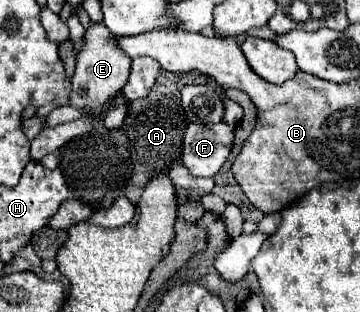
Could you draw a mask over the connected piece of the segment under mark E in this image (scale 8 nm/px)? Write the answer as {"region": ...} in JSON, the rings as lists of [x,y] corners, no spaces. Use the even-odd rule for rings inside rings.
{"region":[[[102,22],[90,24],[90,28],[84,32],[82,48],[76,52],[76,70],[72,76],[72,106],[88,108],[90,114],[96,114],[110,98],[114,98],[124,88],[130,74],[130,60],[128,56],[124,56],[116,40],[118,36],[112,36],[112,32],[108,32]]]}

